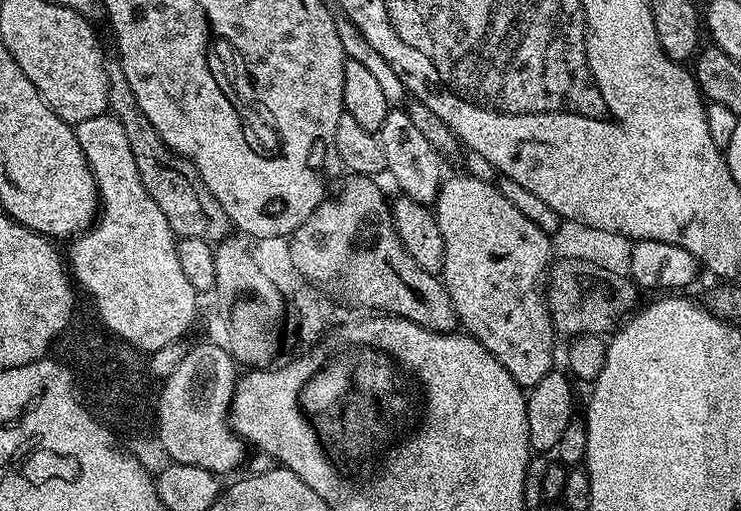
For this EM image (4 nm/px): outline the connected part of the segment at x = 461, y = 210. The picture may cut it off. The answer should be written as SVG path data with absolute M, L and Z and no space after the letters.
M449 175L441 183L440 192L436 195L434 201L434 211L438 222L438 230L442 230L442 242L444 243L442 279L446 290L450 294L450 302L454 302L457 321L462 325L462 328L464 324L463 331L467 335L473 336L479 344L486 346L486 350L490 350L490 354L494 354L494 358L498 358L498 362L502 362L502 366L506 366L506 370L510 370L510 378L514 378L514 382L518 382L521 388L530 390L535 384L542 382L542 378L546 378L548 372L553 371L552 359L556 356L558 333L552 327L552 315L548 312L548 298L546 295L547 274L554 260L552 241L550 236L544 233L534 221L526 218L526 215L522 214L517 206L503 197L495 183L487 184L486 181L479 180L476 176L451 176Z

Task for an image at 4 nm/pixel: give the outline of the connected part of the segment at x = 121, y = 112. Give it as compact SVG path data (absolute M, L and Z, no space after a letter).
M112 54L108 61L103 61L102 67L106 77L107 107L111 115L115 116L118 122L122 122L122 130L126 130L130 151L134 154L134 162L138 162L142 186L146 186L150 198L158 202L158 210L166 214L166 222L170 222L177 237L193 236L209 242L223 240L230 232L227 214L214 198L214 194L210 194L210 190L202 182L196 167L171 148L167 148L158 130L154 130L150 118L142 114L138 107L138 98L134 98L134 90L130 90L130 82L126 82L126 73L120 65L119 55Z

